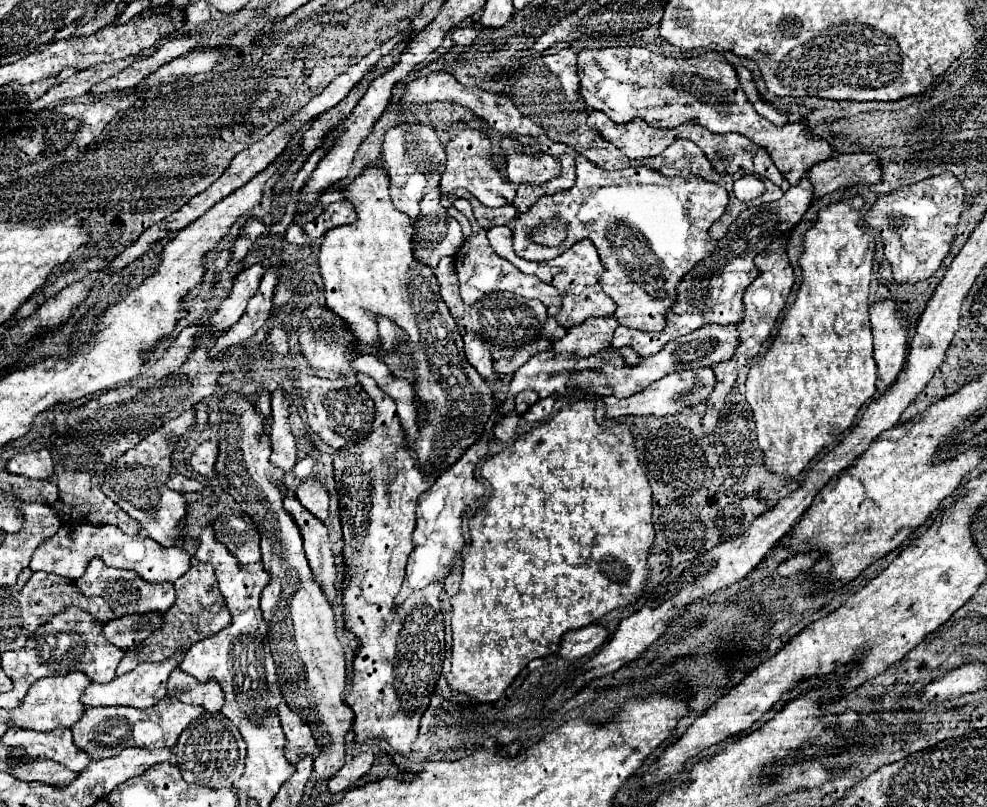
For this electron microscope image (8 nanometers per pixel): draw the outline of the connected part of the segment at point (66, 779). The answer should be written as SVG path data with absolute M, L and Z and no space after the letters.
M33 760L33 762L17 762L17 768L11 770L11 774L15 778L23 776L21 780L25 782L41 782L41 784L51 784L51 786L67 786L69 782L73 782L73 778L77 778L77 772L71 772L69 768L53 762L53 760Z

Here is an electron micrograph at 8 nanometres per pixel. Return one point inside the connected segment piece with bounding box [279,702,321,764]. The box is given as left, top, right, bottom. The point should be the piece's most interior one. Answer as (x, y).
(300, 742)

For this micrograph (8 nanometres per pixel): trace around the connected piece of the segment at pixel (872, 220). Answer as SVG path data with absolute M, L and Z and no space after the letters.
M941 174L881 196L867 212L865 222L883 238L885 258L893 266L899 284L919 282L933 276L949 252L957 220L963 210L965 190L953 174Z

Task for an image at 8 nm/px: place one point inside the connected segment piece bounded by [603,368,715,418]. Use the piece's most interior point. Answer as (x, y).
(668, 394)

